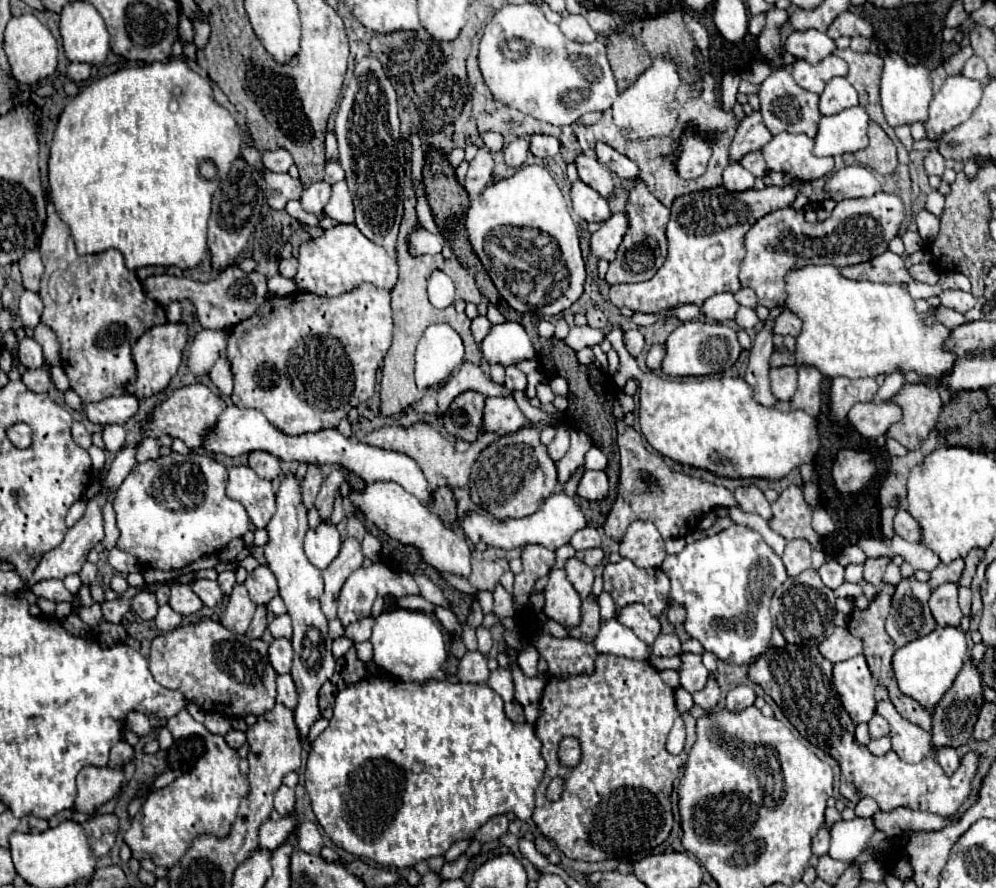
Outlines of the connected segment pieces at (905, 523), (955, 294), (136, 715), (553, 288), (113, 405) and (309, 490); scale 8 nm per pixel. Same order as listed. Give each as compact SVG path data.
M904 508L896 510L896 516L894 516L894 534L898 534L900 538L904 538L908 542L920 542L922 540L922 532L918 528L918 522Z
M946 290L940 294L940 300L942 300L942 306L952 308L952 310L962 312L962 314L968 312L976 304L976 298L970 292L962 290Z
M130 712L127 716L126 727L138 736L144 736L152 729L149 718L140 712Z
M520 166L514 176L488 184L486 190L472 200L466 212L466 232L474 252L510 308L518 312L536 312L540 316L556 316L582 296L586 272L576 224L570 216L568 202L544 166Z
M118 396L106 398L96 404L84 404L86 416L90 422L106 426L106 424L126 424L138 412L138 398L134 396Z
M310 464L308 472L306 472L306 478L302 482L302 488L300 488L300 492L302 492L302 504L308 510L314 506L314 498L316 498L320 486L322 486L322 472L318 470L316 464Z

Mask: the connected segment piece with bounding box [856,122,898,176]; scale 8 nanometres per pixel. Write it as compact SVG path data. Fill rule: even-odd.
M876 122L870 124L868 136L870 136L870 144L864 150L856 152L856 160L862 166L868 166L882 176L894 174L894 170L898 166L894 142L888 138L888 134Z

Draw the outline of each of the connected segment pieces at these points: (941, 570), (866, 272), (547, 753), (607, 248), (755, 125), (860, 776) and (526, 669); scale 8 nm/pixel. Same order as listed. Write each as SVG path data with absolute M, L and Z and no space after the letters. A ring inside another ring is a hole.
M954 560L952 564L940 564L936 570L930 572L930 588L938 588L946 582L952 582L952 584L958 584L960 582L960 576L962 576L962 570L964 570L964 560Z
M884 252L876 256L872 262L842 268L844 276L850 276L852 280L870 280L870 282L884 282L884 284L900 284L910 278L904 260L892 252Z
M610 654L598 656L596 670L590 676L550 680L544 688L540 704L542 714L536 722L536 734L542 740L542 758L546 760L548 768L542 784L536 790L536 808L532 814L536 830L548 840L552 838L568 858L576 860L602 862L608 858L620 858L636 862L648 856L652 848L660 846L672 830L672 782L694 744L696 718L692 718L690 712L678 712L674 690L662 682L658 670L650 662L628 660ZM678 716L682 716L686 724L686 746L680 754L674 756L666 750L666 738ZM564 736L576 736L582 744L582 760L576 768L566 768L558 762L558 744ZM554 776L564 778L566 786L558 802L548 802L546 788Z
M612 214L600 226L600 230L590 234L590 252L592 252L592 256L612 262L624 234L626 234L626 214Z
M754 112L752 116L746 116L744 122L740 122L736 136L732 140L732 146L730 146L730 158L738 162L744 154L752 150L760 150L770 140L772 140L772 134L764 126L760 112Z
M788 644L786 648L768 648L754 664L750 664L752 682L760 684L766 694L782 708L792 726L814 746L824 748L840 764L840 794L850 802L858 802L862 796L872 796L882 812L890 812L898 806L912 810L934 812L942 816L954 816L962 802L968 798L970 782L976 776L980 754L968 752L954 774L946 774L934 758L926 758L918 764L904 762L894 750L884 756L872 756L866 746L854 738L854 722L842 708L840 696L832 686L832 662L828 662L816 648Z
M528 644L524 646L520 652L518 652L518 664L522 668L522 672L526 676L536 676L536 664L538 664L538 650L534 644Z

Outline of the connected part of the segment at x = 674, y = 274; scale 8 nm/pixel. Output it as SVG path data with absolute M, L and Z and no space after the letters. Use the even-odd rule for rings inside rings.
M720 186L720 188L700 190L700 192L680 196L678 200L674 200L674 204L670 208L672 218L670 218L668 230L666 230L670 246L668 246L668 258L666 258L664 266L648 282L610 286L610 302L614 306L626 306L632 312L654 314L654 312L662 312L672 306L682 306L682 304L692 304L692 302L704 304L714 294L738 292L742 288L740 280L738 280L738 272L740 272L740 262L744 260L744 254L746 254L744 252L746 232L762 216L766 216L774 210L780 210L780 208L788 208L796 200L798 194L800 194L800 190L794 186L772 186L772 188L764 188L764 190L744 190L744 192L730 192Z

